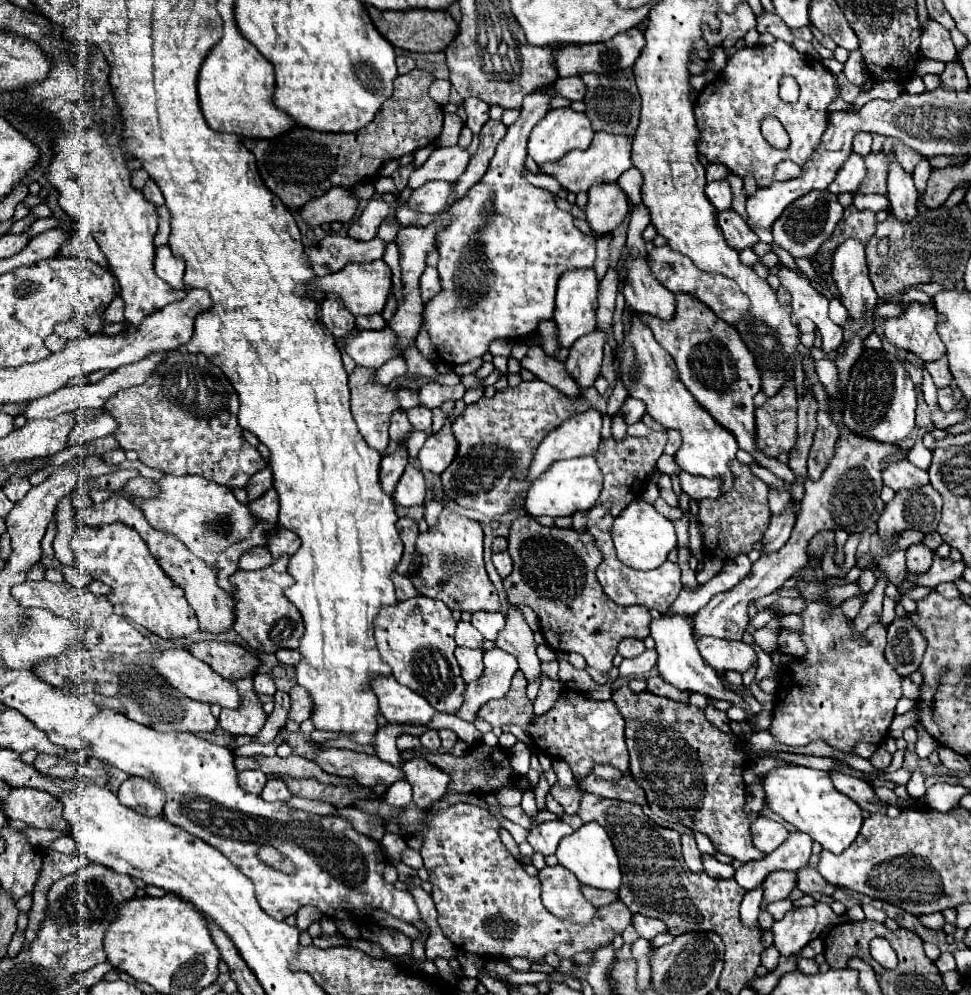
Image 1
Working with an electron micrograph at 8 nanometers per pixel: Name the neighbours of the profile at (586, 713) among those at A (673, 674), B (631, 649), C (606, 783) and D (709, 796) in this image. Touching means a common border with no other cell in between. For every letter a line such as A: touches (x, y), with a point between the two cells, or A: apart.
A: apart
B: apart
C: touches (605, 764)
D: touches (624, 733)

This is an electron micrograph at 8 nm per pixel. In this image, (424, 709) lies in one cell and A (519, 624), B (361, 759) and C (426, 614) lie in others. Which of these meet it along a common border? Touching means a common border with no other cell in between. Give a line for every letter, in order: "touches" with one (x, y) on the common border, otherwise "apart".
A: apart
B: apart
C: touches (414, 691)

